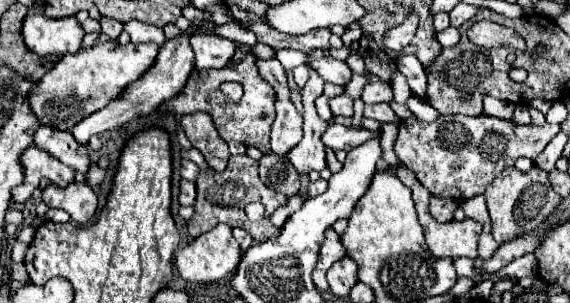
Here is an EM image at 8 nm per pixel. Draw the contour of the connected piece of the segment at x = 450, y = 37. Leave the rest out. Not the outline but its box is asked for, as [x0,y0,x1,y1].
[438,26,460,48]

